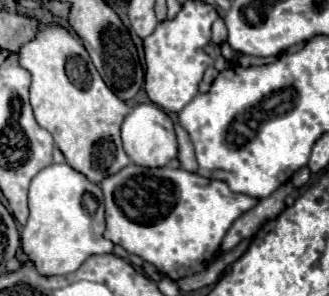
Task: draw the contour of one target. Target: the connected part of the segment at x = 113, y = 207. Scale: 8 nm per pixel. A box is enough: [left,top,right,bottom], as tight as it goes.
[101,166,259,280]

